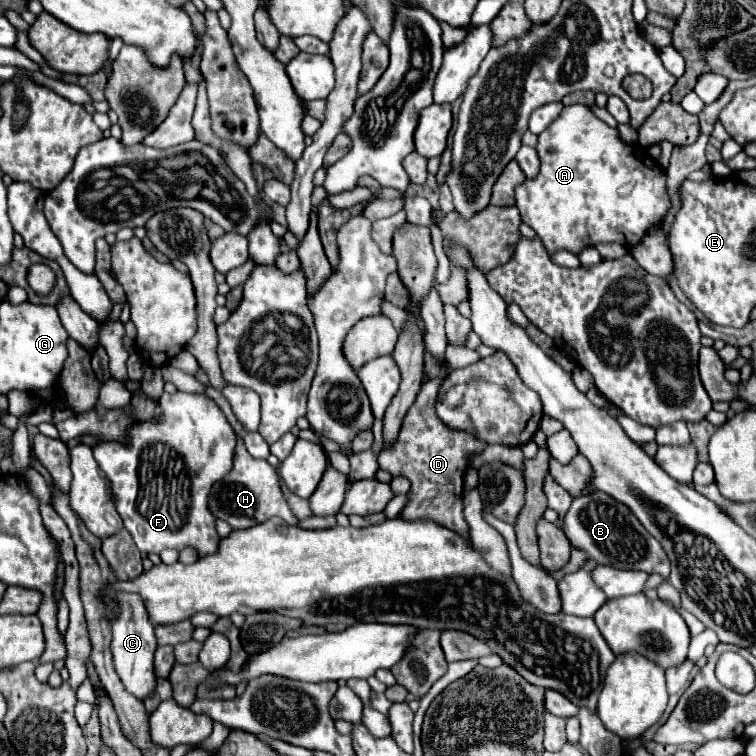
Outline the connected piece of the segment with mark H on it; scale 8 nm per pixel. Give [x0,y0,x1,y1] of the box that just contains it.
[208,437,298,529]

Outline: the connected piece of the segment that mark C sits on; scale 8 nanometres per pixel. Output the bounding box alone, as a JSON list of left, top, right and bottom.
[112,593,156,701]

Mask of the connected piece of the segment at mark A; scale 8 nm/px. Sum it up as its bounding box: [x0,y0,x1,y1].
[516,105,670,253]

